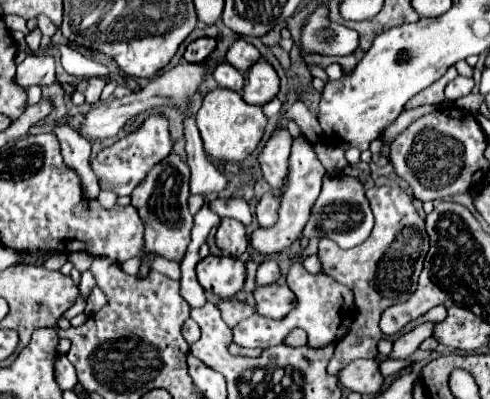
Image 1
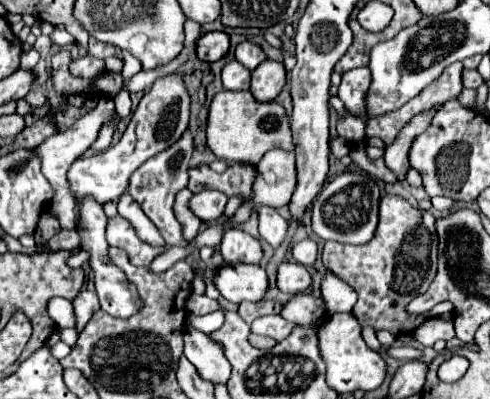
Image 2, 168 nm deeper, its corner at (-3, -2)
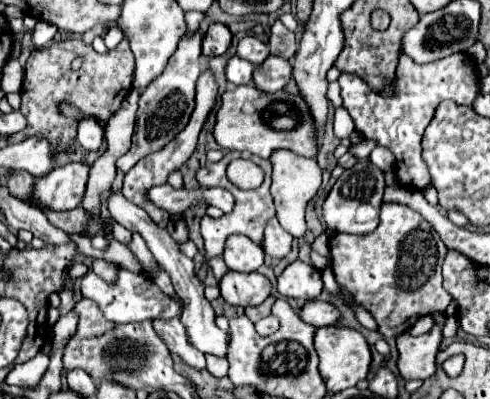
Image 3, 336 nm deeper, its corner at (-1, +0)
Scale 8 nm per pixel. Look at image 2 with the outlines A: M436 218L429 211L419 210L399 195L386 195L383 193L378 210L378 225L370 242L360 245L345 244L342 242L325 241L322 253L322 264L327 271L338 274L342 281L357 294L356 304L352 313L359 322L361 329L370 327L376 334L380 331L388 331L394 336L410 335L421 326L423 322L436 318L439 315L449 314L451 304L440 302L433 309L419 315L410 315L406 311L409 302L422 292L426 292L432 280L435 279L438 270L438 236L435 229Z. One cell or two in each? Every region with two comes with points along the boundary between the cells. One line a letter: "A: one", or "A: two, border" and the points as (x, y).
A: one

